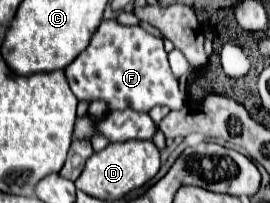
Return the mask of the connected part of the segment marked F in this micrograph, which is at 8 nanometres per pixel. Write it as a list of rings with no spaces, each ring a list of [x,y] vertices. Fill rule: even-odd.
[[[104,20],[96,34],[92,36],[92,42],[86,50],[78,54],[78,58],[66,68],[66,76],[70,82],[72,92],[78,100],[104,100],[108,102],[110,110],[124,110],[134,108],[138,112],[150,112],[154,106],[168,106],[170,110],[178,110],[186,102],[186,94],[180,92],[178,80],[172,76],[168,66],[168,54],[164,50],[162,38],[146,32],[140,26],[122,26],[116,20]]]

